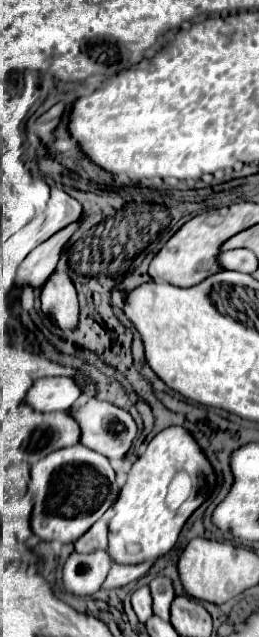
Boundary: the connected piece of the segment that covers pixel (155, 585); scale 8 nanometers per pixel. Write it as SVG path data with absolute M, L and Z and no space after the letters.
M155 577L151 583L151 595L153 595L153 613L157 617L161 617L163 621L169 621L169 609L171 609L171 601L173 597L173 587L171 581L167 577Z

